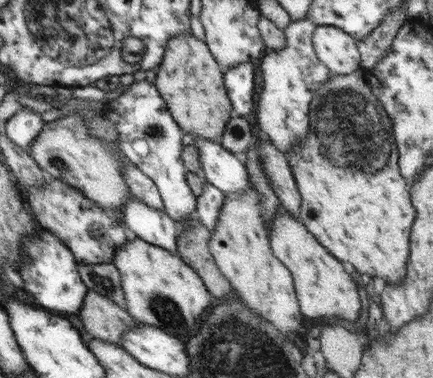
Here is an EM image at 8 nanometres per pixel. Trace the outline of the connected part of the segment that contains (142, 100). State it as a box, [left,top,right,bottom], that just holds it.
[101,80,197,224]

